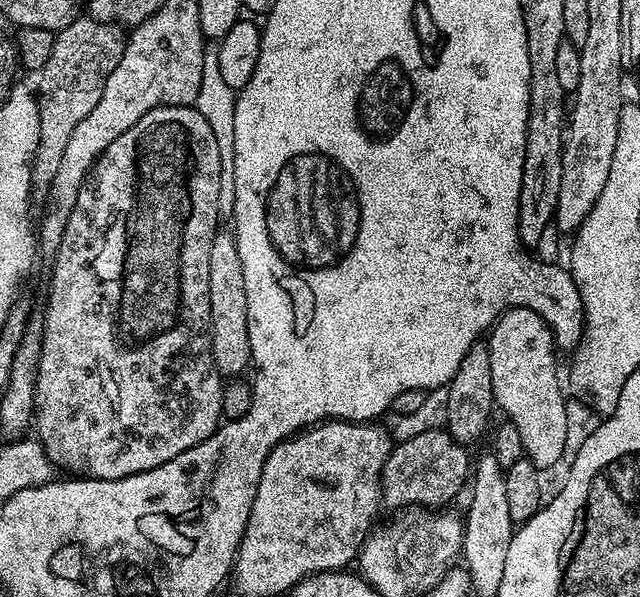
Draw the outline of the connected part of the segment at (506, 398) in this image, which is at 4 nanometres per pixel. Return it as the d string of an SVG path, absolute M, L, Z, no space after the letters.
M512 307L492 325L486 346L490 353L493 402L518 429L524 454L536 468L554 465L562 460L564 451L567 400L561 376L558 377L555 336L551 326L528 307Z

